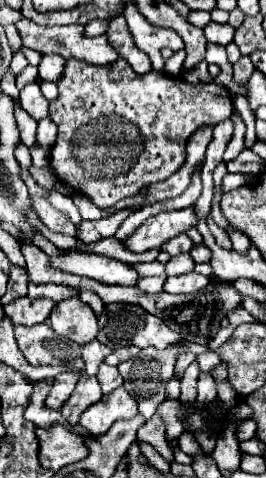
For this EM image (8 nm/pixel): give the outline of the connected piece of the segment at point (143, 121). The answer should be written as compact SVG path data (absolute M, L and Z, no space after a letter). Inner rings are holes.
M66 60L66 70L58 82L58 90L60 96L50 102L50 118L58 126L58 140L50 152L50 166L60 182L68 184L78 194L84 194L96 206L114 206L150 184L172 176L186 162L186 140L202 126L216 126L228 120L234 110L232 96L224 86L214 82L188 84L182 78L172 78L156 70L140 76L124 60L104 68L90 66L80 60ZM108 114L118 114L138 126L144 140L144 152L138 156L138 164L132 166L128 174L92 178L78 168L78 162L72 156L72 136L80 126Z

